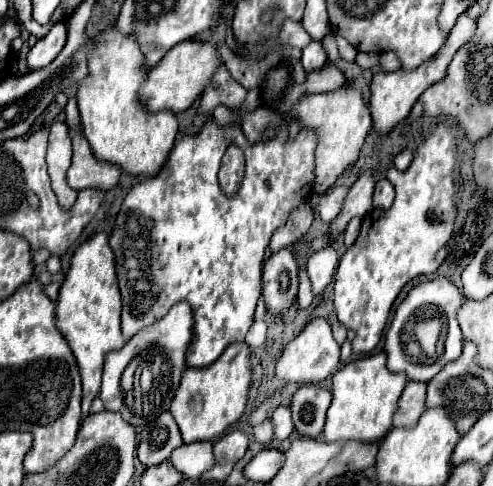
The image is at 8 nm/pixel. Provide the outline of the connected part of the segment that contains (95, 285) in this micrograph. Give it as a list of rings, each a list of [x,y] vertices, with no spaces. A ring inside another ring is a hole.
[[[94,234],[76,248],[56,302],[58,330],[68,340],[82,376],[82,418],[88,416],[90,402],[98,396],[106,354],[118,350],[126,342],[120,332],[120,310],[122,300],[116,280],[114,254],[108,246],[108,236]]]

